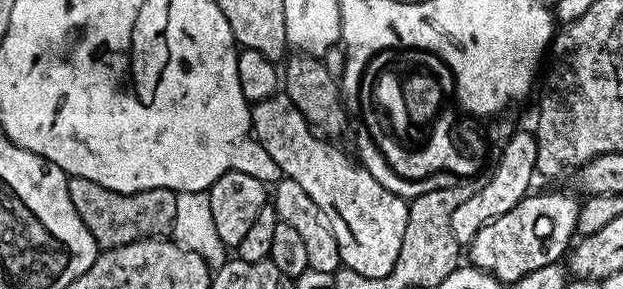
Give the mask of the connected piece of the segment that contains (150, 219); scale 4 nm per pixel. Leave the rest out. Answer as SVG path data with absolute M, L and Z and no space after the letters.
M68 177L69 199L81 215L81 223L89 227L89 235L98 243L100 250L116 249L134 241L144 241L147 237L163 237L170 234L173 215L177 211L177 199L172 189L150 189L136 193L109 191L93 179Z

